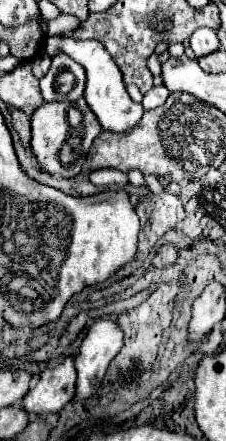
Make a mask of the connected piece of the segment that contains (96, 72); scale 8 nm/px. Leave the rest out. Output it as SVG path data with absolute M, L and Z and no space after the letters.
M63 33L63 35L49 37L47 43L45 43L45 51L51 57L57 55L57 51L59 51L59 53L71 57L73 61L77 61L79 65L83 65L83 69L87 73L87 85L85 85L83 97L85 97L89 109L95 113L95 117L97 117L97 121L101 123L103 129L107 129L107 131L127 131L143 117L143 107L139 103L131 101L131 97L125 91L125 83L123 83L119 67L115 65L115 61L111 59L107 49L99 41L79 41L73 35Z

